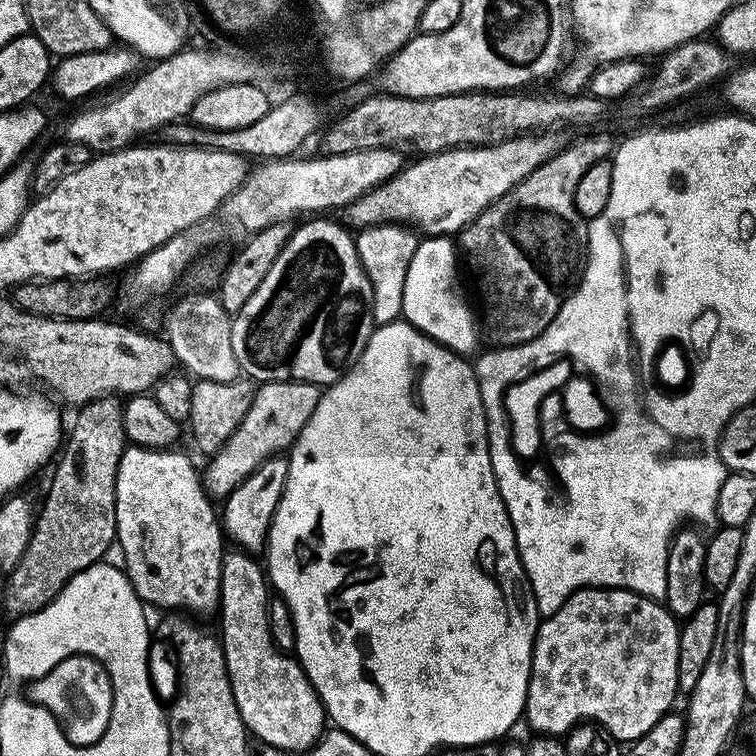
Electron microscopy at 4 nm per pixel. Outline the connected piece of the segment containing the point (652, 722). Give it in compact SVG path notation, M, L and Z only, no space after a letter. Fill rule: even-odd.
M583 588L581 592L575 592L563 606L550 617L547 617L536 629L536 645L532 651L532 677L528 687L528 707L526 709L526 724L540 736L564 738L585 722L591 722L608 731L621 745L631 746L641 740L658 722L673 711L672 703L680 692L678 682L678 650L680 649L681 621L676 619L663 603L647 600L637 592L626 592L622 588Z

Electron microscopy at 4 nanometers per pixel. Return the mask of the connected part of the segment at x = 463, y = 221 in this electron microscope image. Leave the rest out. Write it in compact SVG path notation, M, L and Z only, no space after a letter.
M529 134L514 140L504 140L501 144L489 144L483 148L453 148L447 152L425 155L417 164L409 163L404 171L388 184L375 188L373 192L367 192L361 200L347 209L346 216L349 216L360 230L375 228L381 224L420 224L425 237L455 237L469 224L473 224L494 202L498 202L503 196L510 194L510 190L526 182L526 178L530 178L534 170L541 168L547 160L556 155L558 145L554 137L552 134Z

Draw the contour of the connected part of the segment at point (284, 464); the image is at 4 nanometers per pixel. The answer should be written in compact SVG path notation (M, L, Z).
M273 458L267 460L261 468L254 470L241 482L239 488L227 497L228 509L222 512L222 527L227 539L232 540L239 551L249 554L263 553L268 547L268 535L276 517L278 506L284 497L288 481L288 460Z

